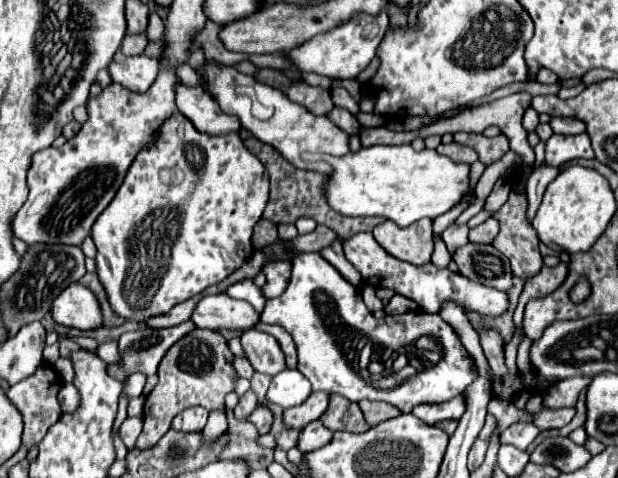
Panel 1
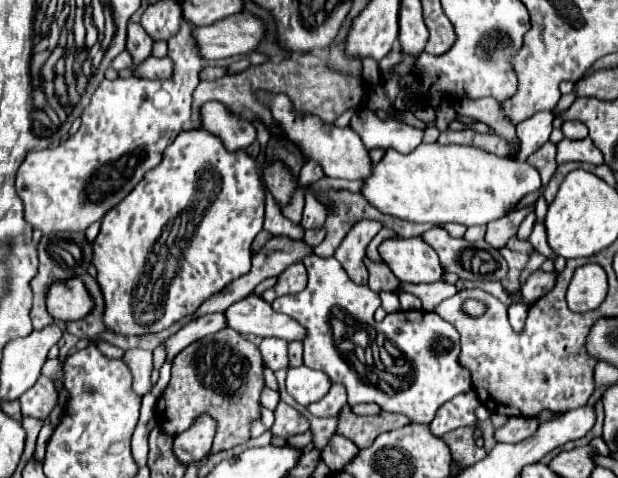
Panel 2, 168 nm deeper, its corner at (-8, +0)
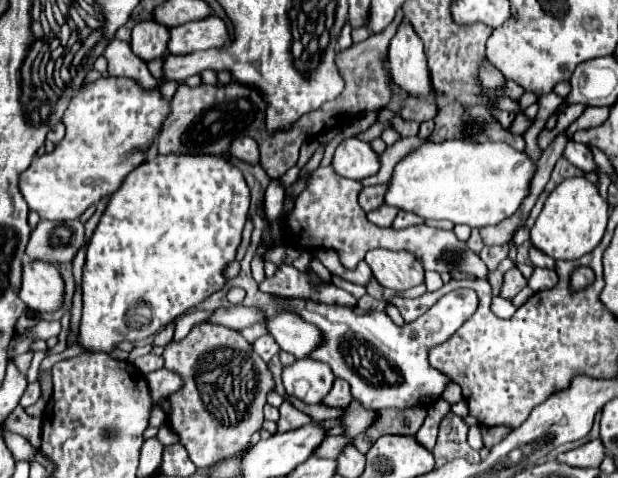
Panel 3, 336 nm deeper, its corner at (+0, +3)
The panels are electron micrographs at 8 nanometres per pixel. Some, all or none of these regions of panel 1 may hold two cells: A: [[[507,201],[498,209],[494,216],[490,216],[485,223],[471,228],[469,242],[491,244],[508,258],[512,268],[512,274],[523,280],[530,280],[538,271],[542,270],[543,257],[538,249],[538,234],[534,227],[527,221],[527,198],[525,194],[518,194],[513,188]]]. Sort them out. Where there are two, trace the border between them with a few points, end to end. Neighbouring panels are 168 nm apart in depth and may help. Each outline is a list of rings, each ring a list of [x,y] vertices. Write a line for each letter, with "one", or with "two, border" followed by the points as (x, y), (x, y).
A: two, border (493, 217), (498, 221), (499, 229), (491, 244)

